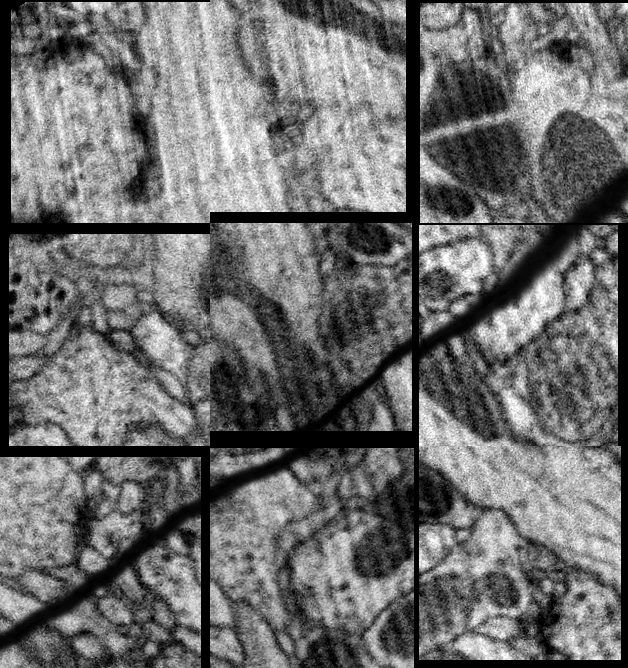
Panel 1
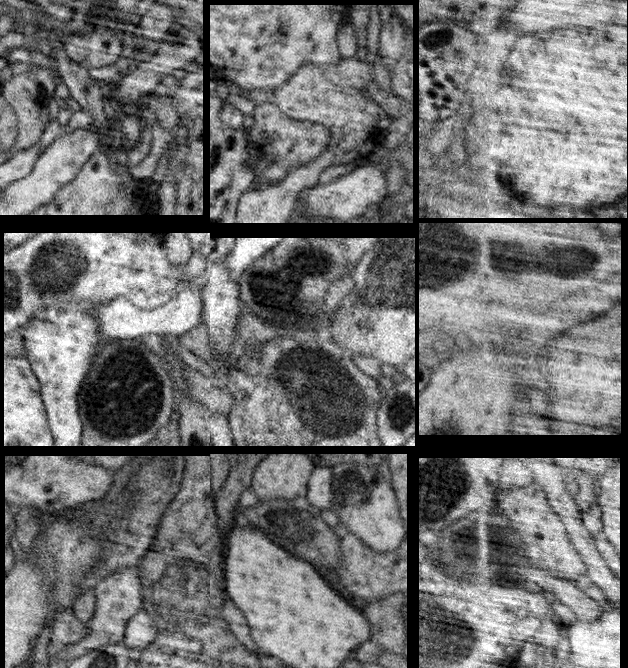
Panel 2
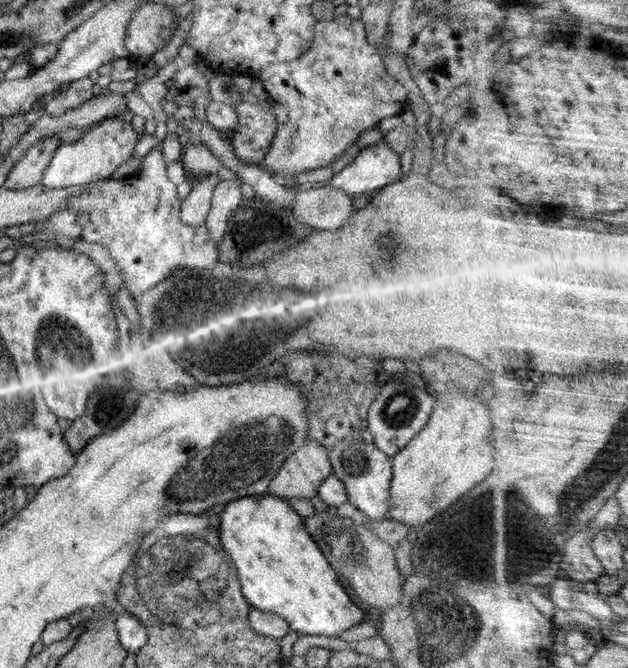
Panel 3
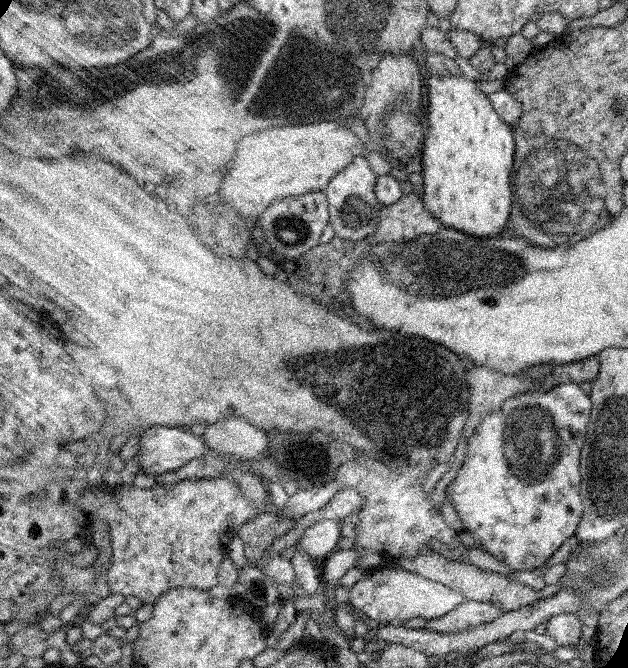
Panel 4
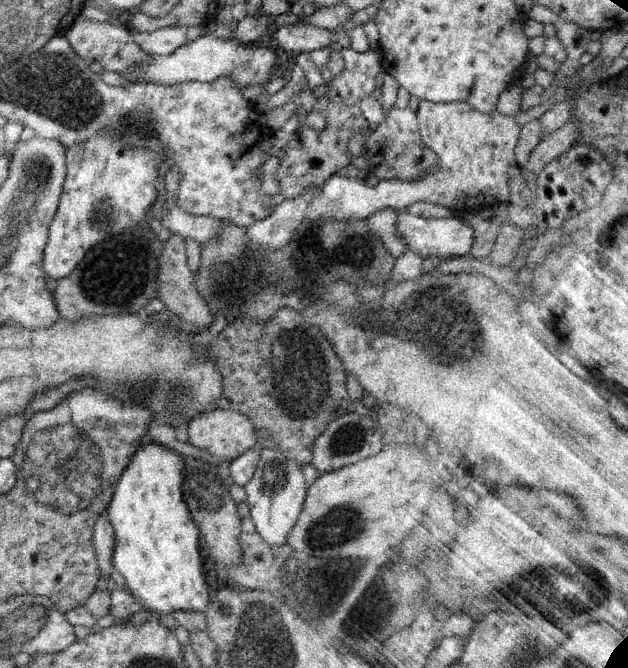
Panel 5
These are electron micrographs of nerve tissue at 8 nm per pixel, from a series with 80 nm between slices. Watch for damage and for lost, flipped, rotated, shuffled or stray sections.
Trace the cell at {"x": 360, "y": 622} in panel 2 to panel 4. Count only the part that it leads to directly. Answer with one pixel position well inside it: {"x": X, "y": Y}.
{"x": 468, "y": 149}

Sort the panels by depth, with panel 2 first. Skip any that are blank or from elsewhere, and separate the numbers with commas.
2, 5, 1, 3, 4

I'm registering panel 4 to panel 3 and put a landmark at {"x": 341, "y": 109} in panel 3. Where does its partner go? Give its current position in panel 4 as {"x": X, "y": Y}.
{"x": 170, "y": 513}

